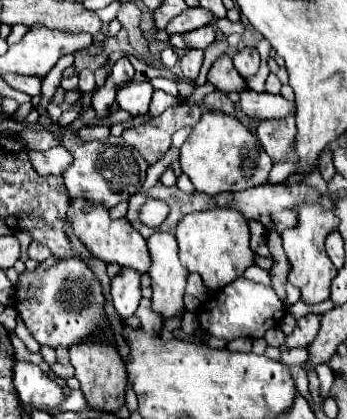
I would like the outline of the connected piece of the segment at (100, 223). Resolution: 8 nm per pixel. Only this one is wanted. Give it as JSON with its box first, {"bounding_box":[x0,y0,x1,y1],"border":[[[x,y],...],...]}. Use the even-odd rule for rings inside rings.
{"bounding_box":[67,200,151,272],"border":[[[71,200],[69,212],[67,212],[75,234],[79,236],[79,240],[105,264],[117,262],[121,266],[129,266],[135,268],[137,272],[147,272],[147,268],[151,266],[149,260],[149,250],[145,244],[145,238],[125,220],[111,220],[109,218],[109,210],[107,208],[95,208],[93,204],[87,204],[87,200]]]}

